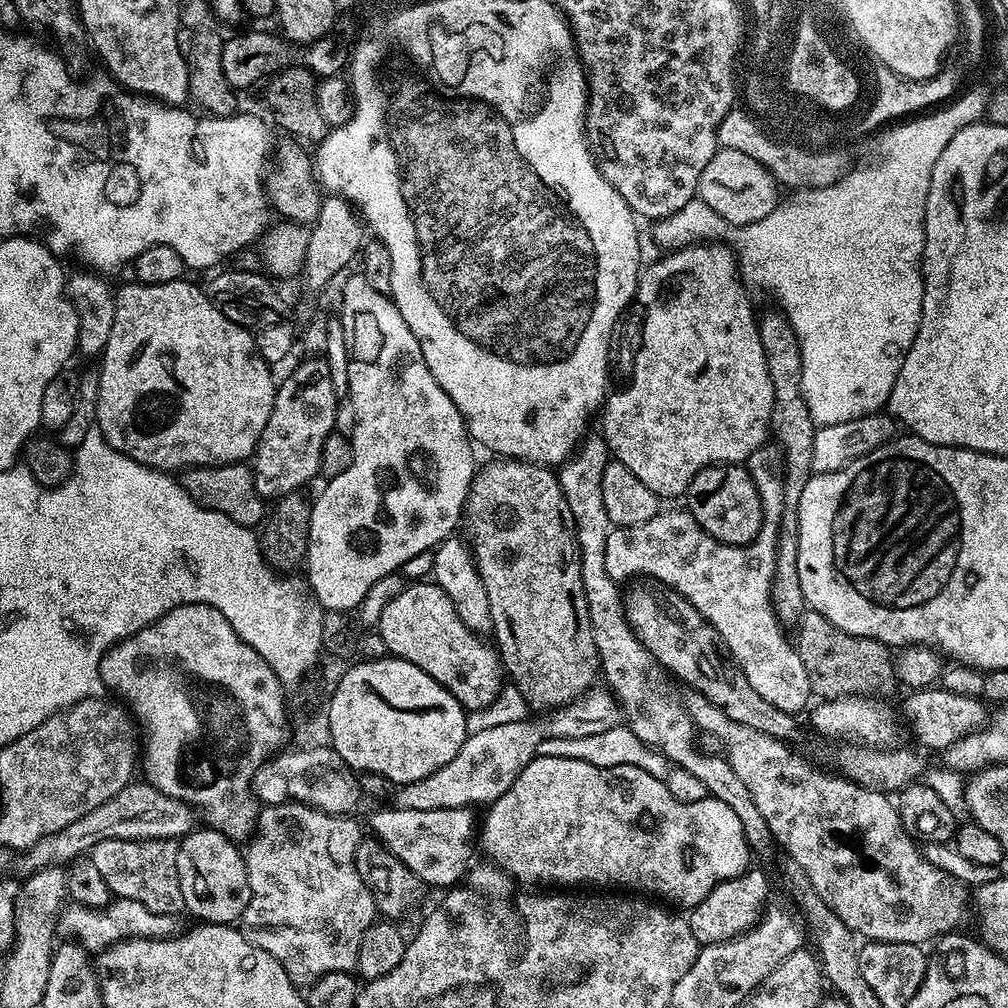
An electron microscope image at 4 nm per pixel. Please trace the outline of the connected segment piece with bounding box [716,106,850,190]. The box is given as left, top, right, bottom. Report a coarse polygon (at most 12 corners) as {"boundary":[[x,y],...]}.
{"boundary":[[743,107],[716,127],[720,148],[762,162],[788,190],[825,188],[849,171],[838,150],[763,132]]}

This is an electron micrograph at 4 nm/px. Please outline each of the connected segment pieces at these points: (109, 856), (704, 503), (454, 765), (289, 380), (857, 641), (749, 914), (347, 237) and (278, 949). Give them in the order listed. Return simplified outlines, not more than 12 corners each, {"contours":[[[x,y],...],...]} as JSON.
{"contours":[[[103,840],[113,897],[184,912],[174,840]],[[740,462],[698,470],[686,511],[718,542],[748,544],[762,526]],[[604,686],[465,736],[446,766],[395,789],[395,807],[487,806],[543,740],[617,727]],[[324,358],[276,389],[256,443],[256,489],[279,498],[320,476],[337,427]],[[824,613],[795,625],[817,697],[887,697],[889,645],[846,634]],[[767,874],[714,886],[687,921],[697,945],[749,932],[769,907]],[[321,199],[310,225],[304,288],[320,292],[366,244],[357,209]],[[259,813],[238,921],[297,986],[355,973],[378,916],[362,833]]]}

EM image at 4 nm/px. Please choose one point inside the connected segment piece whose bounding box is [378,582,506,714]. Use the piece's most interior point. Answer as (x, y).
(421, 626)

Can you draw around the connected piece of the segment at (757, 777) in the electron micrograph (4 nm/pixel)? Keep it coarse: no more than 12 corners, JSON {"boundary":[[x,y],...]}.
{"boundary":[[682,699],[857,937],[927,945],[970,892],[895,803]]}

